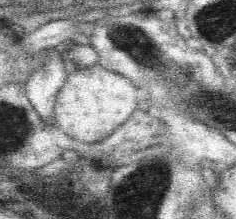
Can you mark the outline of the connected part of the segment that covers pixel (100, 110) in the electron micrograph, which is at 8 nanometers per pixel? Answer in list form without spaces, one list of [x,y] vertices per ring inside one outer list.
[[[75,44],[75,48],[69,50],[69,60],[75,62],[79,70],[67,74],[65,84],[57,94],[55,126],[69,134],[69,138],[95,146],[103,138],[111,136],[121,124],[125,124],[133,112],[139,110],[139,102],[143,98],[137,98],[137,86],[129,78],[109,72],[99,64],[99,54],[91,44]]]

